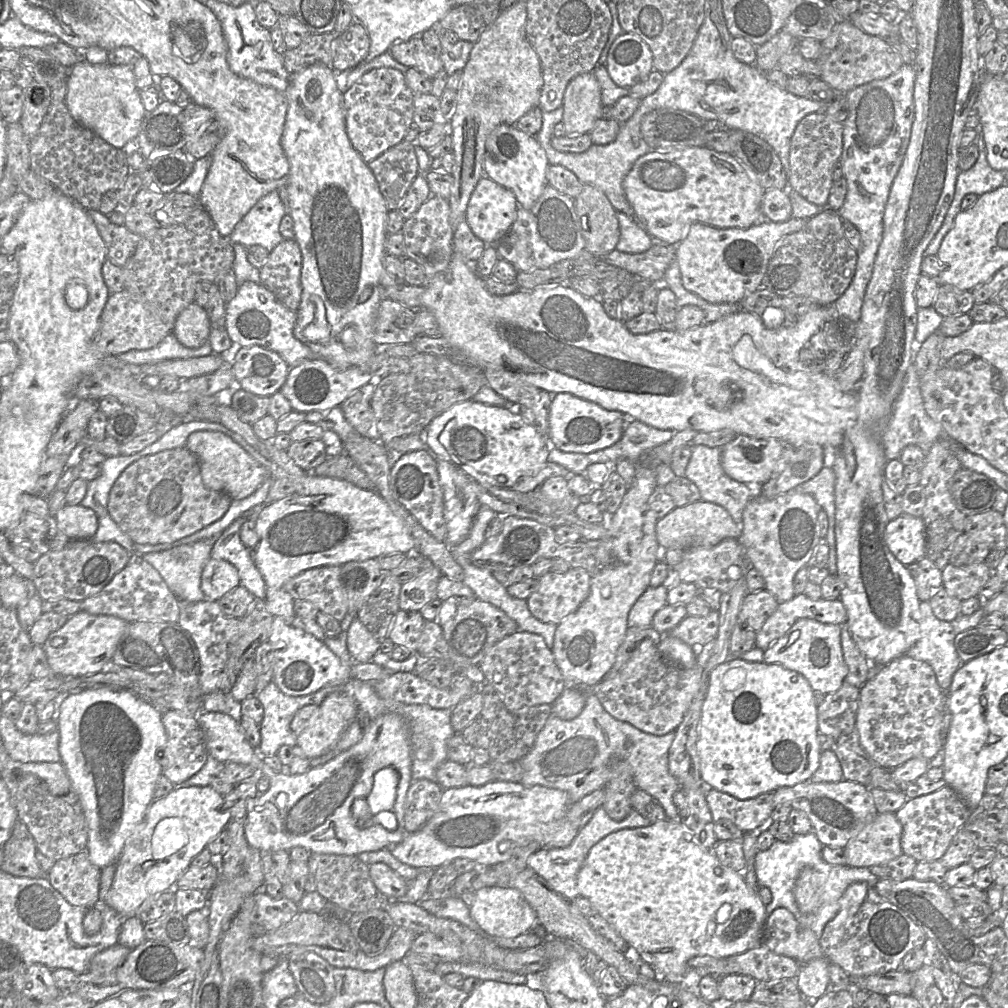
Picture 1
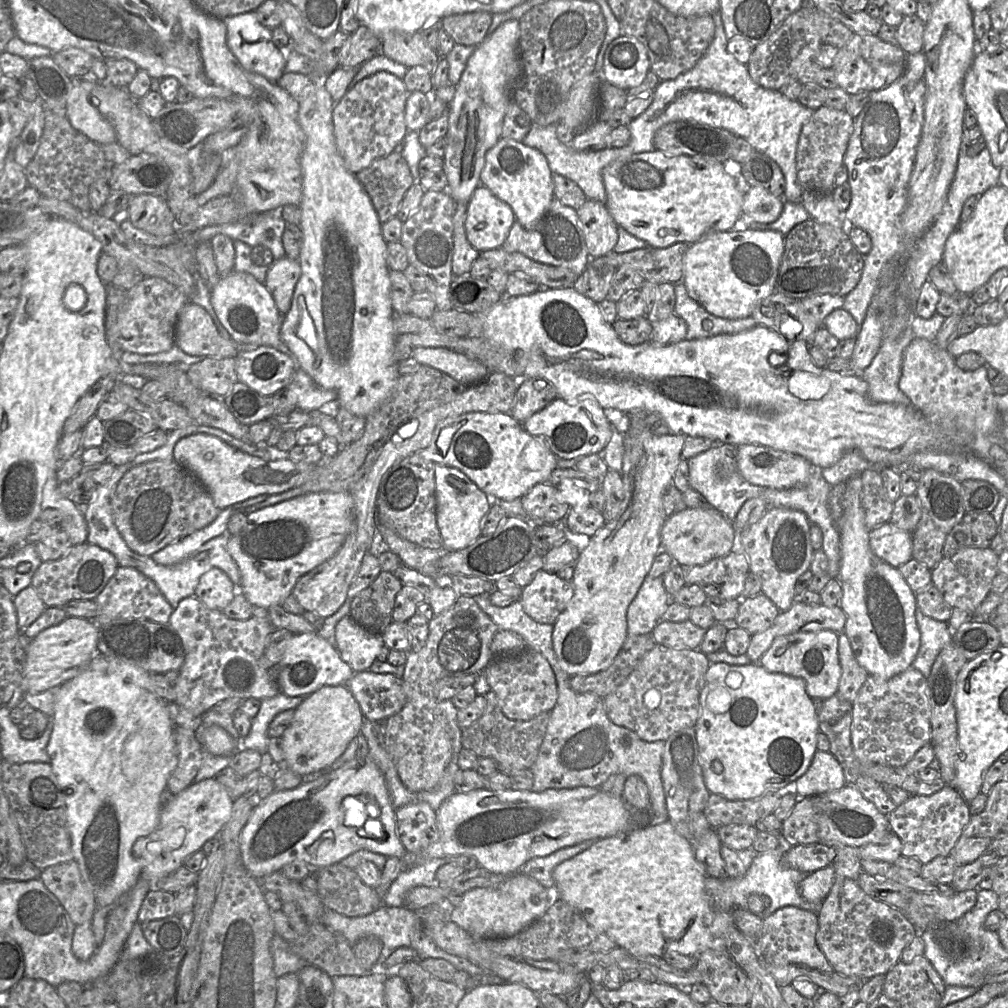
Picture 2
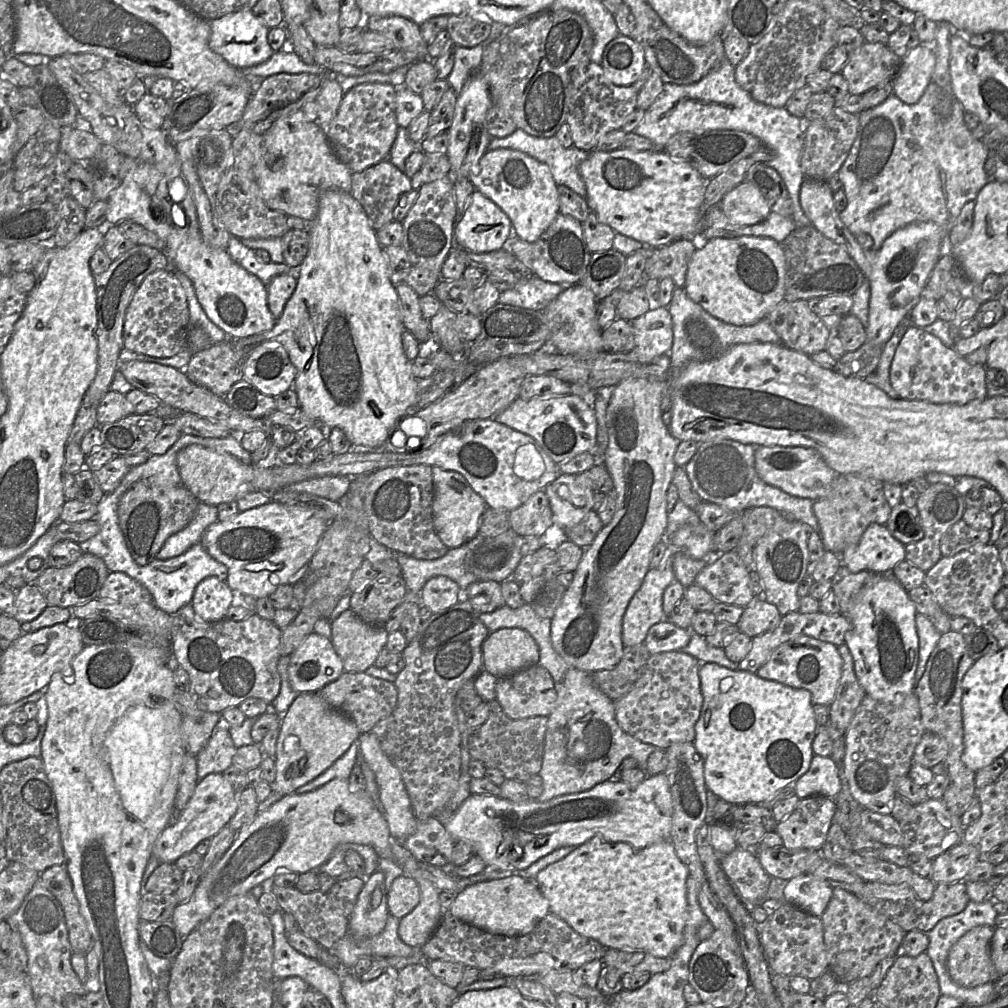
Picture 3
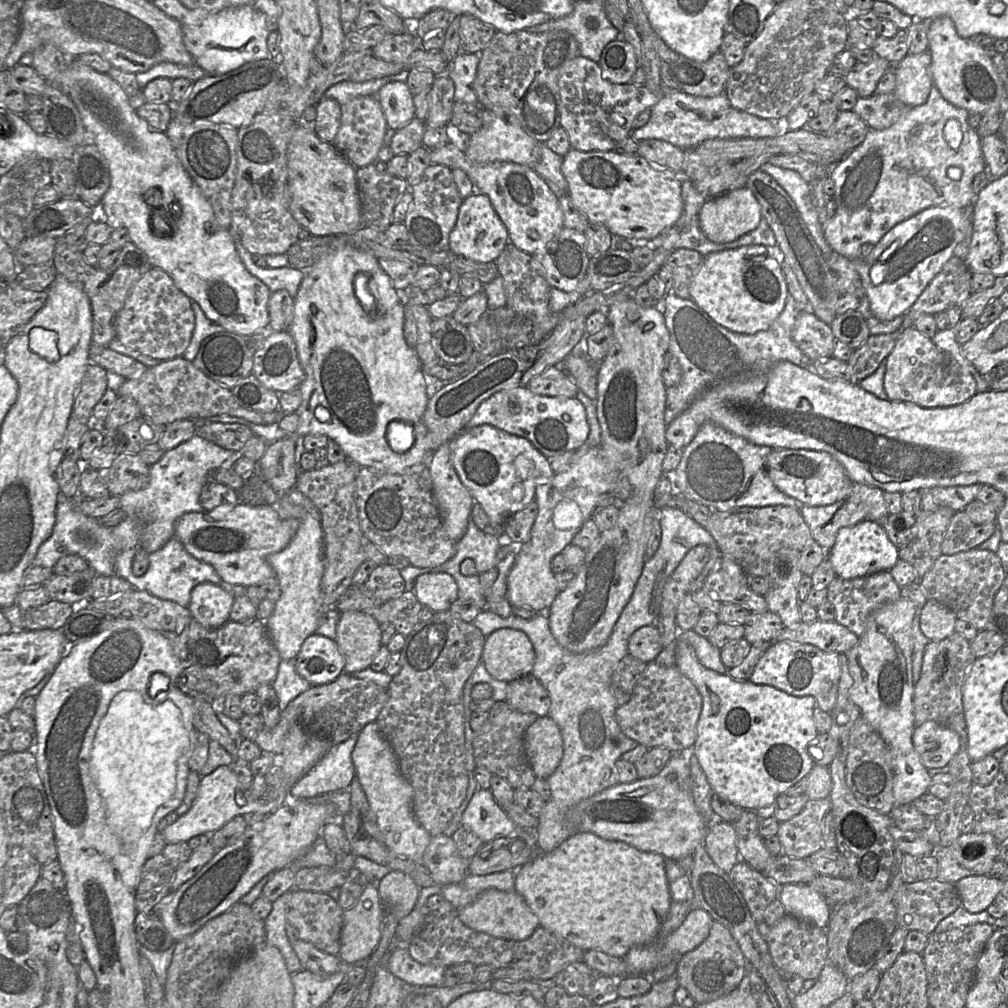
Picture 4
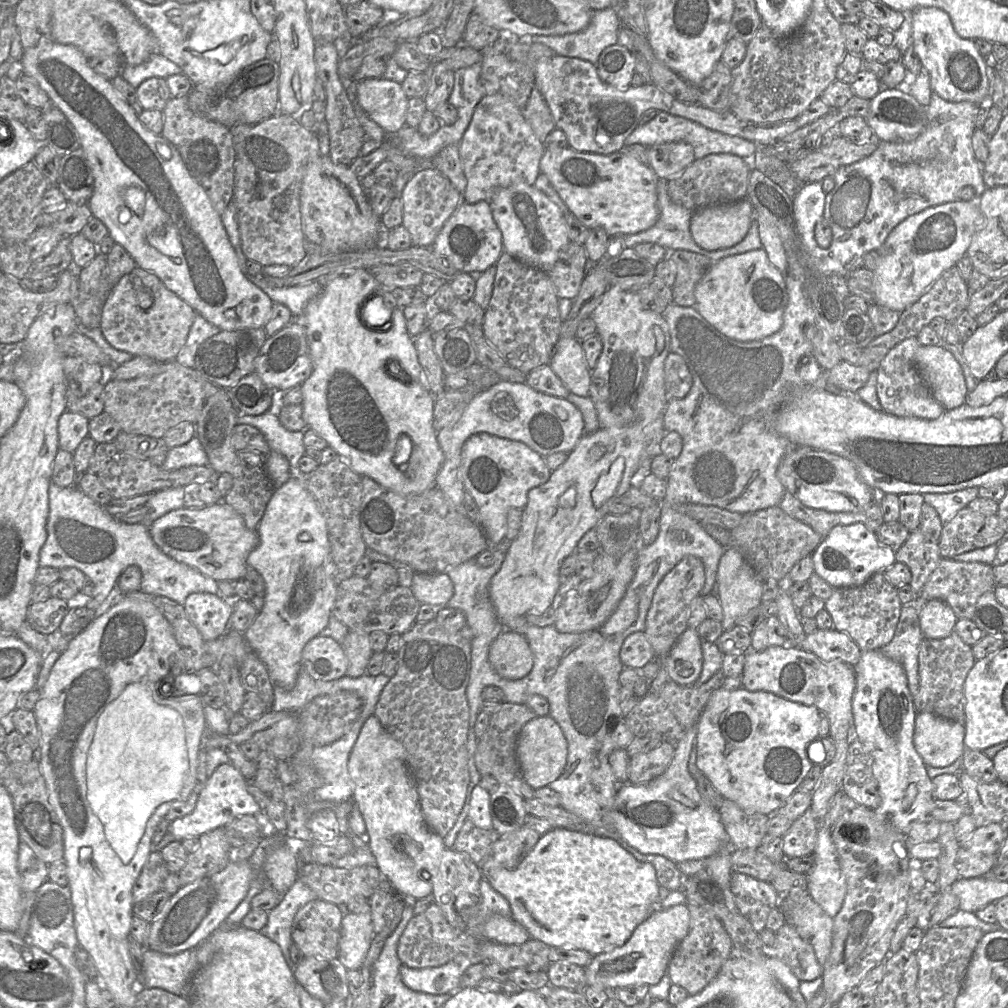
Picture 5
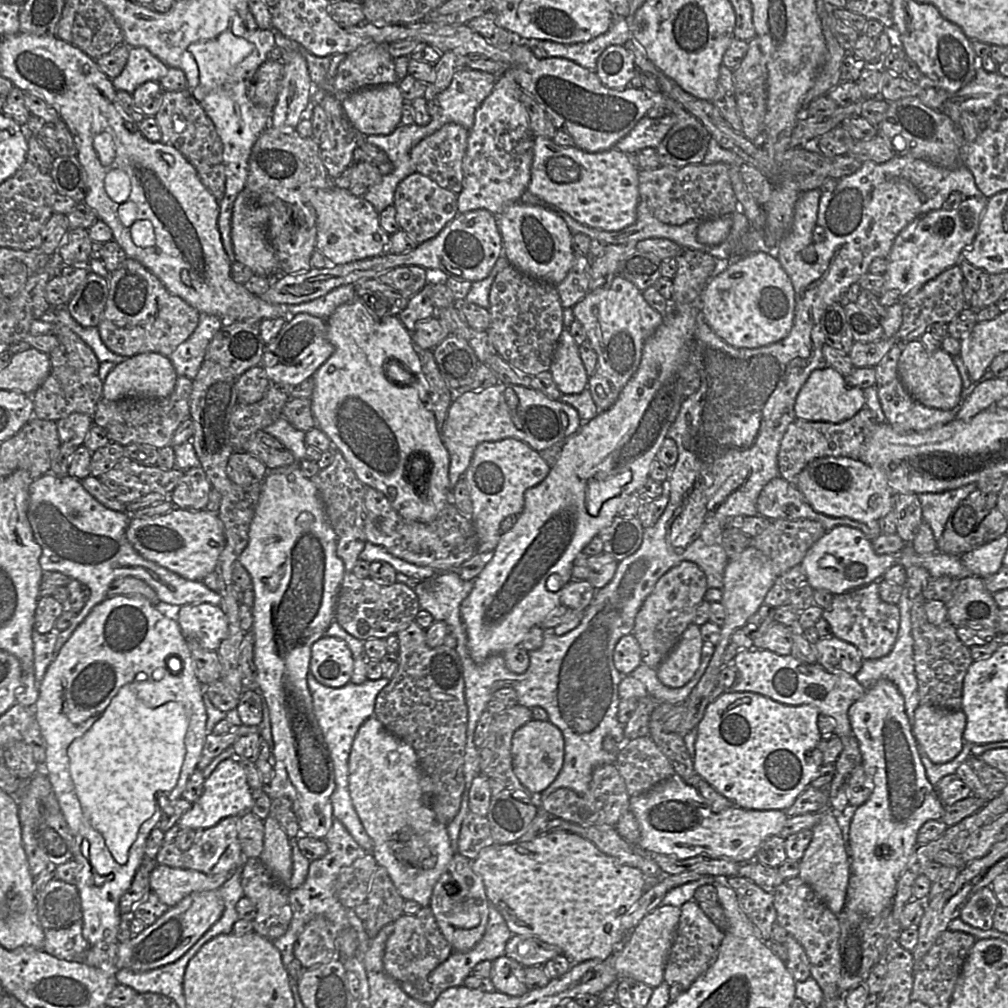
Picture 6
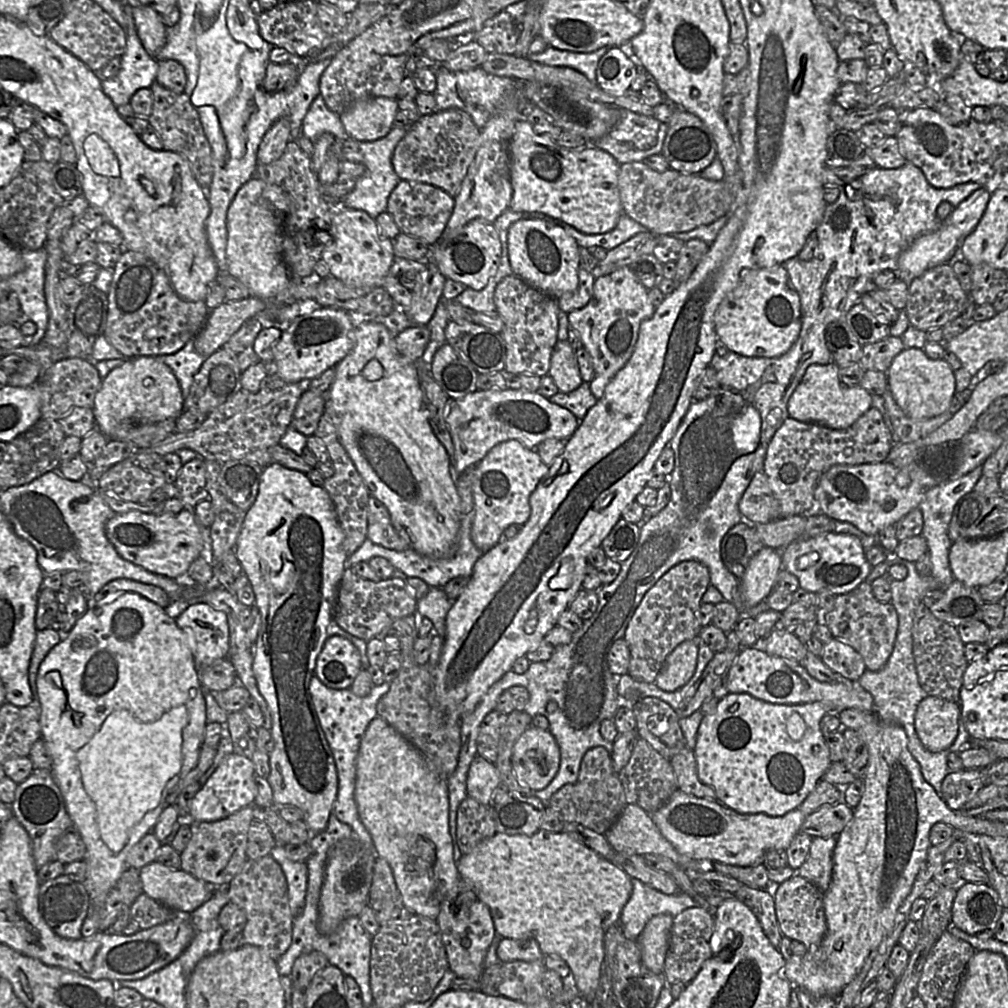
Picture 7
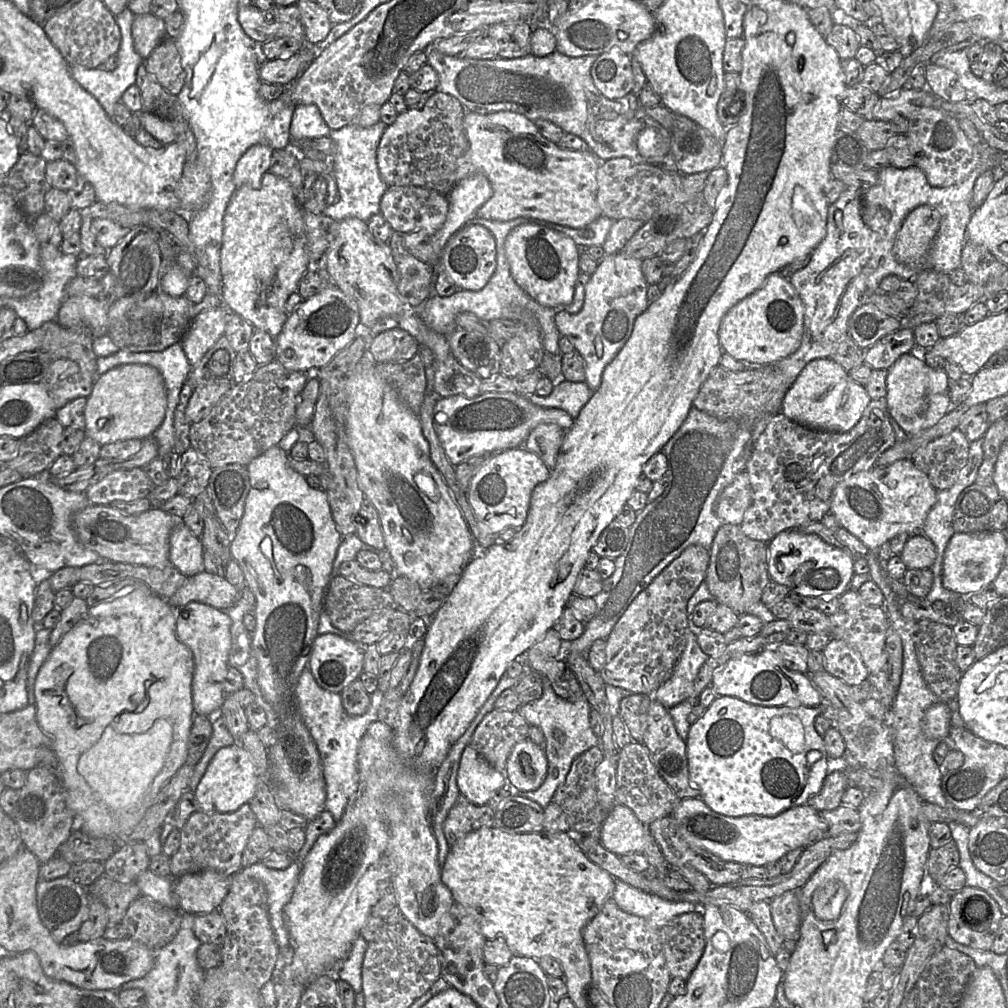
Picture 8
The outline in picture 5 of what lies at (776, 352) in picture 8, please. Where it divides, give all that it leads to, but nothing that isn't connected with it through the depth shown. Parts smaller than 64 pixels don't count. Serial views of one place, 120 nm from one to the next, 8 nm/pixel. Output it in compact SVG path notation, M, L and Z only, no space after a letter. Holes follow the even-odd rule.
M761 248L714 262L695 287L696 309L703 318L726 337L747 342L761 340L780 330L788 304L785 275L770 261Z

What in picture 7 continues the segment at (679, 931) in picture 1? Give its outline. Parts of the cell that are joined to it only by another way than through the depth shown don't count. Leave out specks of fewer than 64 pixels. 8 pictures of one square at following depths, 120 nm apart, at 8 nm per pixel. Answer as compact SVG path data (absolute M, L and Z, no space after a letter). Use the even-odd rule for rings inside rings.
M538 830L531 835L508 835L497 832L494 836L480 842L470 853L462 855L456 862L456 867L460 879L471 885L478 899L489 908L495 934L503 938L512 939L533 938L537 941L540 950L545 956L557 956L564 960L570 968L572 980L578 990L579 996L590 1003L596 992L601 975L604 960L604 934L611 925L619 923L621 911L632 892L632 881L629 875L613 864L613 862L605 859L569 834L563 832L554 833L545 830Z

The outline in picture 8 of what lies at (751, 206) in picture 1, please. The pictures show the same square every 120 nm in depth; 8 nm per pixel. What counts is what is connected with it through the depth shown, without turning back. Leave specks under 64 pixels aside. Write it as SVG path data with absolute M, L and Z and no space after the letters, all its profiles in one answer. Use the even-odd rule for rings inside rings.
M467 112L464 129L469 147L459 160L457 182L473 173L483 174L492 187L491 198L477 211L477 218L510 221L520 217L540 219L570 228L582 228L601 216L597 203L597 171L600 160L589 151L563 149L544 138L534 122L515 112L478 114Z

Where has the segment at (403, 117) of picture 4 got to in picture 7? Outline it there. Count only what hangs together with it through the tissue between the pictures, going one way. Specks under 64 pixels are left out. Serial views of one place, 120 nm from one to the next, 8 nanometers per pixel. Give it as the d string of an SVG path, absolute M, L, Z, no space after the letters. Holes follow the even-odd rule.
M370 97L351 104L340 119L349 137L374 141L388 133L398 109L397 98Z

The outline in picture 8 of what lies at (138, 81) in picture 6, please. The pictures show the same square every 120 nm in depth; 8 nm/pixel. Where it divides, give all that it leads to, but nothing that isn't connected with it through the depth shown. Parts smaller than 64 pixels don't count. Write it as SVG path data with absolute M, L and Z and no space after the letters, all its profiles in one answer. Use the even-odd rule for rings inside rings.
M127 7L117 16L115 20L121 32L120 47L117 52L118 66L113 71L105 71L100 68L85 68L78 65L69 65L72 77L90 94L92 94L112 118L114 106L121 100L123 93L131 85L135 85L138 67L144 63L144 59L136 52L132 38L132 23L135 15Z

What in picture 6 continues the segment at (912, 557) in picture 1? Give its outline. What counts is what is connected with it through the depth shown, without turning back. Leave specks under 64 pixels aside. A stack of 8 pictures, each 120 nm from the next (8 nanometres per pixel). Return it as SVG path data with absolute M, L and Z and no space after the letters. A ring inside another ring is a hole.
M843 525L827 531L814 543L800 564L806 573L806 582L814 590L824 589L836 595L879 581L896 564L896 555L876 554L872 542L861 530Z

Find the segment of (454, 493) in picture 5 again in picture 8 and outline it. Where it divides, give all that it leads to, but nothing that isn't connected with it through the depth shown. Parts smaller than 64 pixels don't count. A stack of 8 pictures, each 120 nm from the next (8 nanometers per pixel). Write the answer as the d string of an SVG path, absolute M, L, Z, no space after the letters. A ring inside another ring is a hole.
M491 392L475 398L460 395L439 398L434 408L433 422L450 463L456 467L476 455L523 447L531 431L542 423L556 424L569 431L574 419L562 409L536 406L526 396L517 393Z

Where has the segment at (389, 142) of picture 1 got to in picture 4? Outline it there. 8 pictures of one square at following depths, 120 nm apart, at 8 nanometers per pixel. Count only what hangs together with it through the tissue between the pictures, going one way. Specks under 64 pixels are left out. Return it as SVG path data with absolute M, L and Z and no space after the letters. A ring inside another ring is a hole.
M359 96L341 105L340 126L332 144L356 168L361 168L380 159L387 129L384 112L377 97Z

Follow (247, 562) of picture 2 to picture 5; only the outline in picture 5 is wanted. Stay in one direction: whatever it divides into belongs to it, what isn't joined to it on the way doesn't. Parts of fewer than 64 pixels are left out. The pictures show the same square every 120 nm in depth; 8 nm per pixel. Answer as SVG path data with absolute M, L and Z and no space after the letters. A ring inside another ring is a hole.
M224 501L203 508L172 510L148 528L154 543L166 555L216 581L243 579L248 569L247 558L259 543L257 530L248 529L243 518Z

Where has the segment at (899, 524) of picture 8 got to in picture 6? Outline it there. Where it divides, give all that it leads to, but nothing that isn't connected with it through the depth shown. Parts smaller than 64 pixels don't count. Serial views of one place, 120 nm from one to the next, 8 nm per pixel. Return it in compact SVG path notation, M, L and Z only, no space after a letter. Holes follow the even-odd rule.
M823 457L811 461L798 475L796 487L815 511L862 523L887 515L894 509L898 495L889 486L882 470L848 457Z

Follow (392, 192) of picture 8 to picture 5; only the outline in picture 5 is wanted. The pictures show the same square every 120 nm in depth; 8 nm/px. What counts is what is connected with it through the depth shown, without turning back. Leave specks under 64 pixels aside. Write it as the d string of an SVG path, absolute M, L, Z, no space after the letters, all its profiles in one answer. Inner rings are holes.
M435 168L415 173L406 183L400 197L403 201L402 225L409 231L414 247L431 247L445 223L463 202L463 194Z

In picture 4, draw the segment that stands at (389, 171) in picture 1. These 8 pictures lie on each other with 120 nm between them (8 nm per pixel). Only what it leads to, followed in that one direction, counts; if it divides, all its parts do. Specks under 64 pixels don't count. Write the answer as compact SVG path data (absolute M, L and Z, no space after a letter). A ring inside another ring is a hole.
M378 160L356 169L362 226L379 232L390 226L396 203L409 189L405 179L390 175L384 166Z

